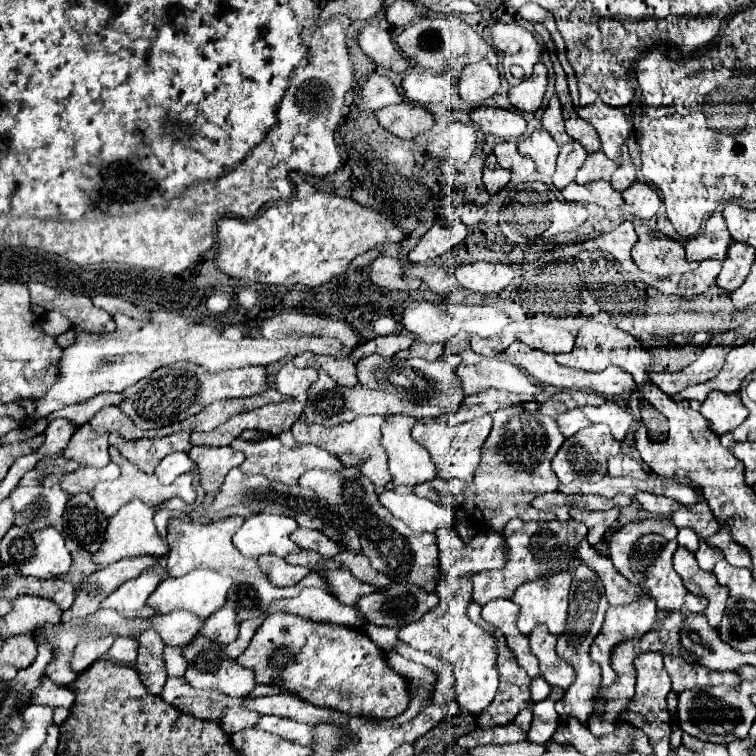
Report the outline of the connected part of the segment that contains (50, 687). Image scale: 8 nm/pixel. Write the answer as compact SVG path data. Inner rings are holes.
M49 677L41 679L41 685L33 691L31 703L53 705L53 707L72 707L75 694L66 686L57 685Z

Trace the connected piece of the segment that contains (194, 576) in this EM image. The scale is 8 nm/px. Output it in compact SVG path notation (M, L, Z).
M195 569L183 577L169 577L163 583L159 583L159 591L155 591L155 595L151 595L147 603L155 607L157 613L167 613L171 609L187 609L207 619L211 613L215 613L219 607L225 605L227 591L231 585L233 585L233 579L229 575L221 575L219 571L211 571L211 569Z

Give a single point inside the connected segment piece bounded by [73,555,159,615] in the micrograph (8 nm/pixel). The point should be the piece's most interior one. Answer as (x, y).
(94, 589)

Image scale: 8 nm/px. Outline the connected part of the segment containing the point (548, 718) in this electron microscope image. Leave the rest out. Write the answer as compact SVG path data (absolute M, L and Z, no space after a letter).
M553 689L545 701L533 705L533 721L527 731L529 743L547 743L559 725L559 715L555 711L555 701L559 701L563 689Z

